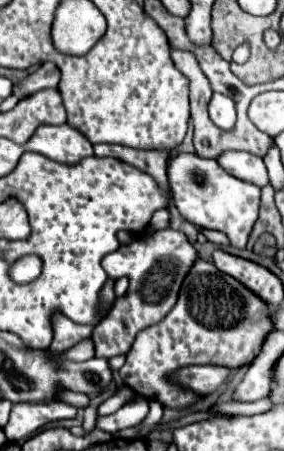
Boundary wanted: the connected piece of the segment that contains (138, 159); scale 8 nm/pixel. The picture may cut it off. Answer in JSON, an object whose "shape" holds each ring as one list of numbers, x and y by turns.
{"shape":[[100,144,100,146,94,146,94,154,118,158,118,160,150,174,156,180,156,184,170,196,166,172,166,160,172,154,170,150,138,150,138,148,120,146,120,144]]}

